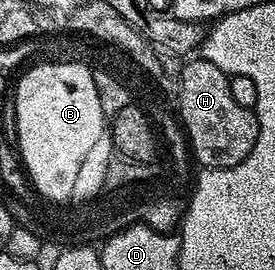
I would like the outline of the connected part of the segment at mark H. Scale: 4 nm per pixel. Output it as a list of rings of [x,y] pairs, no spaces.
[[[195,56],[183,63],[179,89],[182,91],[185,142],[188,147],[191,145],[196,160],[200,162],[198,165],[212,170],[224,170],[241,164],[241,160],[245,160],[255,146],[259,125],[254,109],[233,100],[231,78],[228,74],[221,72],[217,64]]]

